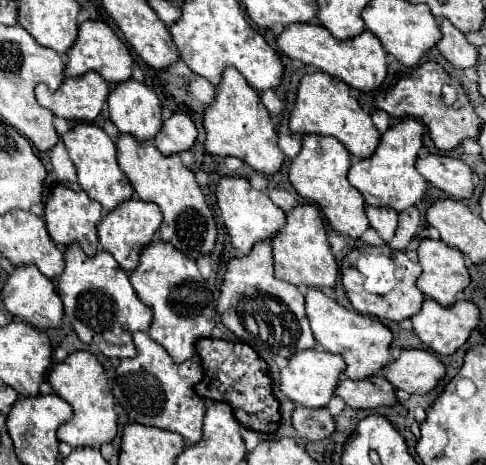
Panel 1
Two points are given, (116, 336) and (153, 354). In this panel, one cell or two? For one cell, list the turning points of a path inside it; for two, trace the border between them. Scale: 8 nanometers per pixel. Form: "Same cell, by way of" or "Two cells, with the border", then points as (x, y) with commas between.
Two cells, with the border (117, 361), (136, 356), (136, 348), (131, 338), (132, 333), (135, 333), (136, 331), (147, 332)

